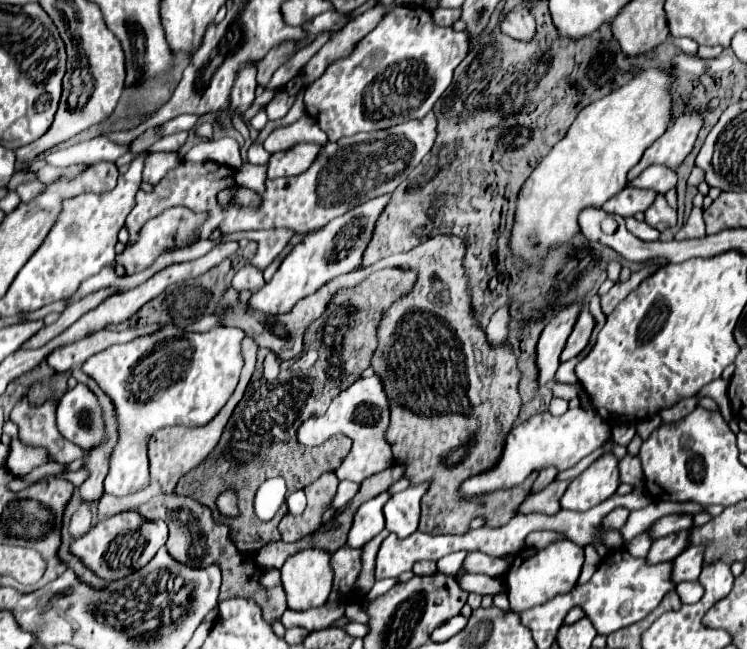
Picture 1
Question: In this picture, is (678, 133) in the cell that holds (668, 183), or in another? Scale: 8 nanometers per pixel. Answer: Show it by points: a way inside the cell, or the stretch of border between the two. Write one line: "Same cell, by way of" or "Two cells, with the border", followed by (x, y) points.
Two cells, with the border (629, 182), (632, 182), (638, 175), (642, 174), (644, 169), (652, 165), (667, 165), (671, 167), (671, 170), (676, 171)

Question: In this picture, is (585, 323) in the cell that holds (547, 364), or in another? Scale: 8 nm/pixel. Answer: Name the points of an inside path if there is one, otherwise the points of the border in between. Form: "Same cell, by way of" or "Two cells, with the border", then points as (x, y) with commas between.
Two cells, with the border (561, 362), (562, 351), (576, 324), (576, 319), (582, 310), (583, 304)

